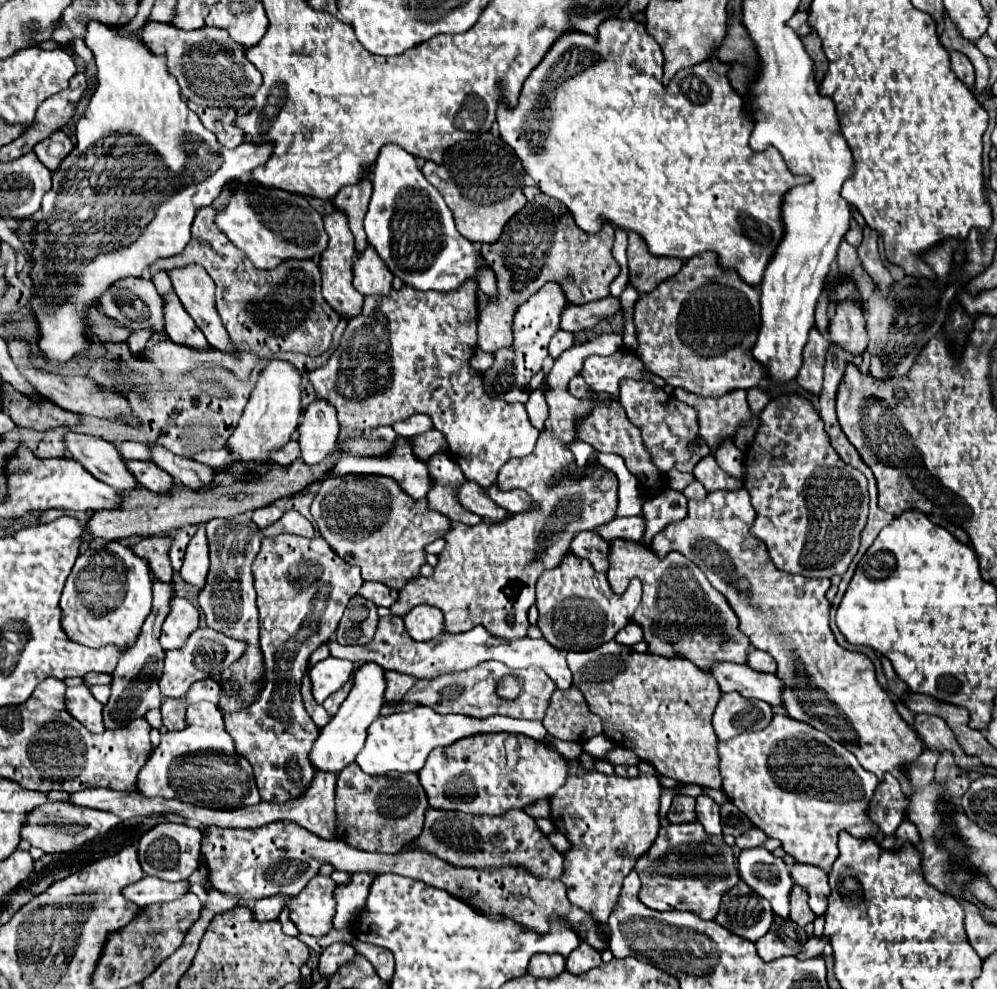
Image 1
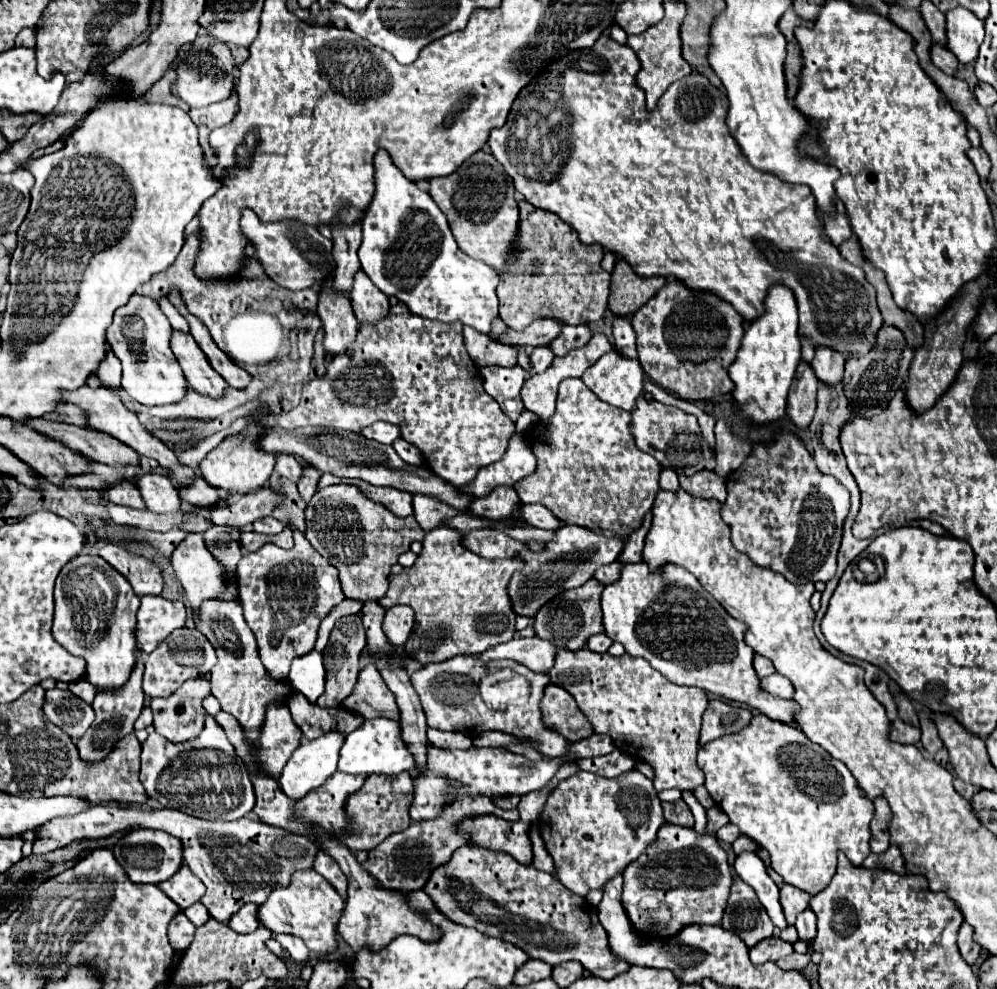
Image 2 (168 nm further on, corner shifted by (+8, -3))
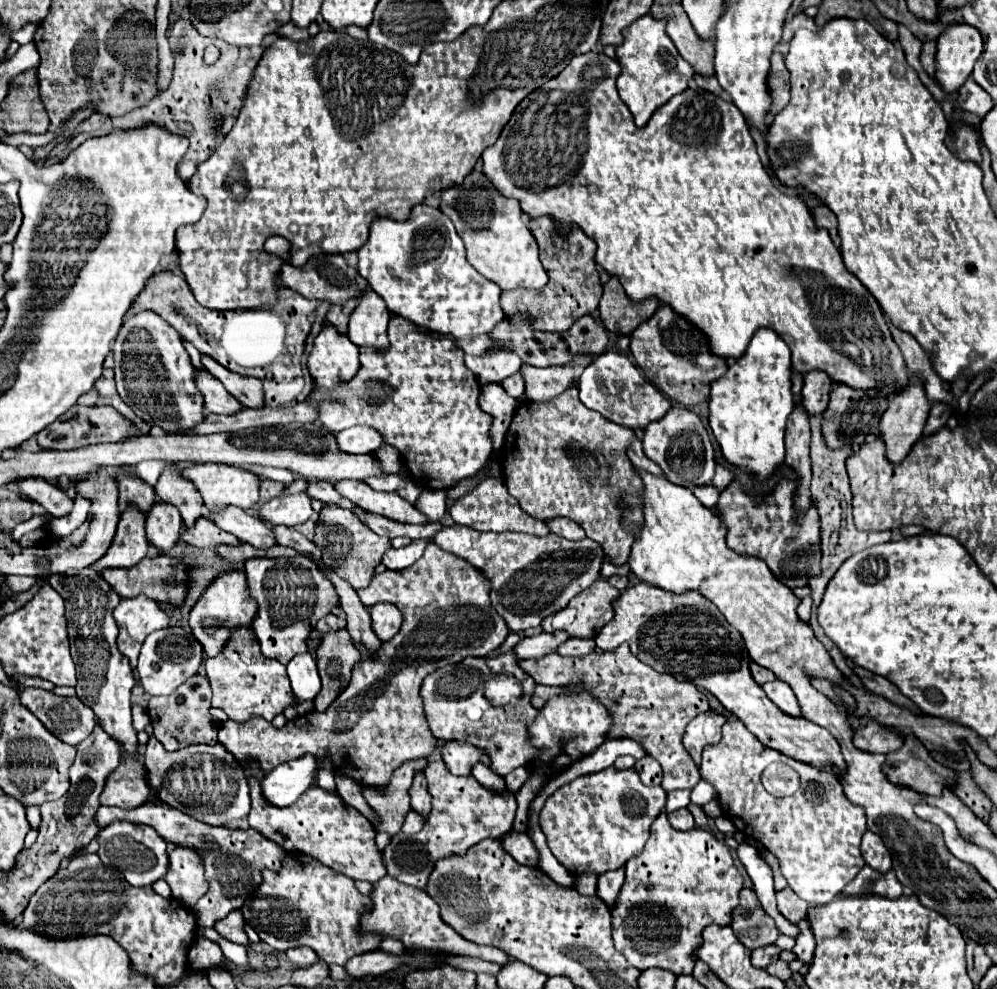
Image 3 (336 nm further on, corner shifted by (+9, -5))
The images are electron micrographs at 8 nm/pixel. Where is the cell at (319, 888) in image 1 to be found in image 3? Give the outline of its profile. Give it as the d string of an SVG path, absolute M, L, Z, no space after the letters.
M289 853L279 873L263 873L263 883L253 897L245 901L241 913L259 933L261 941L273 949L285 951L307 945L327 965L345 965L345 961L357 953L379 949L377 937L357 937L357 921L365 909L369 909L369 899L355 889L349 877L333 873L333 869L313 861L313 857Z

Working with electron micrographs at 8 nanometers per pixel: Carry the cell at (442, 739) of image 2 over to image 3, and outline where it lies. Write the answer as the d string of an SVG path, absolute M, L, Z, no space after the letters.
M437 741L435 751L427 757L425 777L429 783L429 793L433 797L431 813L417 835L393 835L391 843L381 851L383 863L387 867L387 875L397 879L399 883L413 885L417 889L425 889L429 875L439 859L461 855L475 843L487 837L501 837L509 833L513 827L517 803L513 793L495 793L479 785L479 781L471 775L455 777L443 763L441 751L445 741Z

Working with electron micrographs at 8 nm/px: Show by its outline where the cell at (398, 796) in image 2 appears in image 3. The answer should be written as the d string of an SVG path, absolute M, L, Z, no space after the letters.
M427 759L405 761L399 769L393 771L391 781L385 787L363 785L363 797L377 815L377 831L387 835L395 835L401 831L405 815L411 811L409 787L413 783L413 773L417 769L423 769L425 765Z

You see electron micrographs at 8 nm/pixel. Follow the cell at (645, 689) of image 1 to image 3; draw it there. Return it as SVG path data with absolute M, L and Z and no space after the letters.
M627 645L585 657L561 657L553 653L537 661L519 661L519 665L541 685L571 685L587 691L593 699L601 701L601 705L605 705L609 711L609 717L613 717L607 739L637 741L647 751L647 755L657 759L663 767L661 787L665 791L693 789L701 781L699 767L693 763L683 745L683 733L689 721L693 721L699 713L709 711L707 697L693 683L681 683L667 673L657 673L649 665L637 661Z

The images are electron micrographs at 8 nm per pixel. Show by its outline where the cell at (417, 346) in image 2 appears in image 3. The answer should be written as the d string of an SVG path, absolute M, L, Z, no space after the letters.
M393 315L389 321L389 347L361 347L361 369L357 375L349 381L339 381L333 389L313 389L307 403L317 409L317 419L333 433L353 425L375 427L385 437L385 443L401 453L413 481L429 489L449 489L461 479L481 471L493 455L493 441L489 435L493 417L479 405L481 385L465 367L463 355L465 353L453 335L433 335L429 329L419 327L401 315Z

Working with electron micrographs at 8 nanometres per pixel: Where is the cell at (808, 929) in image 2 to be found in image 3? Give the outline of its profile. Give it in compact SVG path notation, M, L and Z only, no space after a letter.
M803 919L803 921L797 923L797 927L799 927L799 935L797 935L797 945L793 947L793 953L797 955L797 959L811 963L811 957L813 957L813 951L815 951L815 939L813 939L809 921Z

